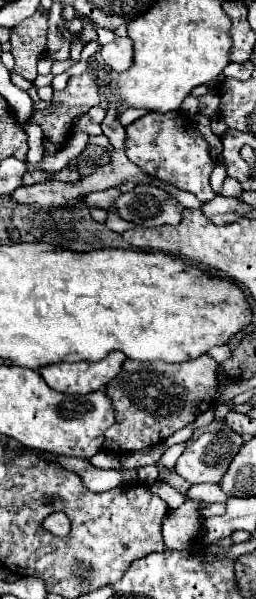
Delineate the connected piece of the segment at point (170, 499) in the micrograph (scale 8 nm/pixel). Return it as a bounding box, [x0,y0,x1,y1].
[146,482,186,508]

